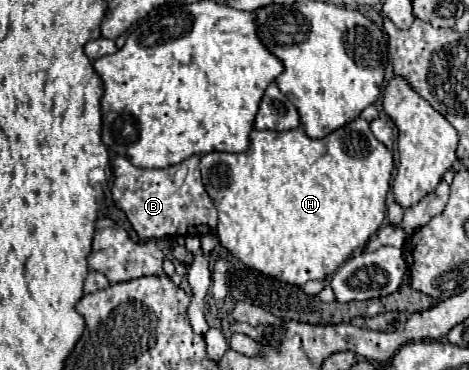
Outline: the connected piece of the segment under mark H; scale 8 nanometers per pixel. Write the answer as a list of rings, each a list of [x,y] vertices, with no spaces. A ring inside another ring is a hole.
[[[356,118],[354,122],[350,122],[348,126],[342,126],[338,130],[334,130],[332,134],[328,134],[326,138],[320,140],[312,140],[306,136],[304,128],[298,126],[294,130],[288,132],[274,132],[274,130],[252,130],[250,134],[250,148],[242,154],[228,154],[228,152],[210,152],[204,154],[200,160],[200,170],[202,170],[202,180],[204,180],[204,188],[208,192],[208,196],[212,198],[216,210],[218,210],[218,240],[220,244],[232,254],[236,256],[240,262],[244,262],[246,266],[266,274],[266,276],[274,276],[282,282],[294,284],[294,286],[302,286],[308,280],[324,280],[326,276],[330,276],[332,272],[336,272],[342,262],[346,258],[352,256],[354,250],[362,250],[370,236],[374,236],[384,220],[384,212],[386,212],[386,194],[390,188],[390,178],[392,178],[392,168],[394,168],[394,158],[392,158],[392,150],[386,148],[382,142],[378,142],[374,138],[374,134],[370,132],[370,126],[364,118]]]

